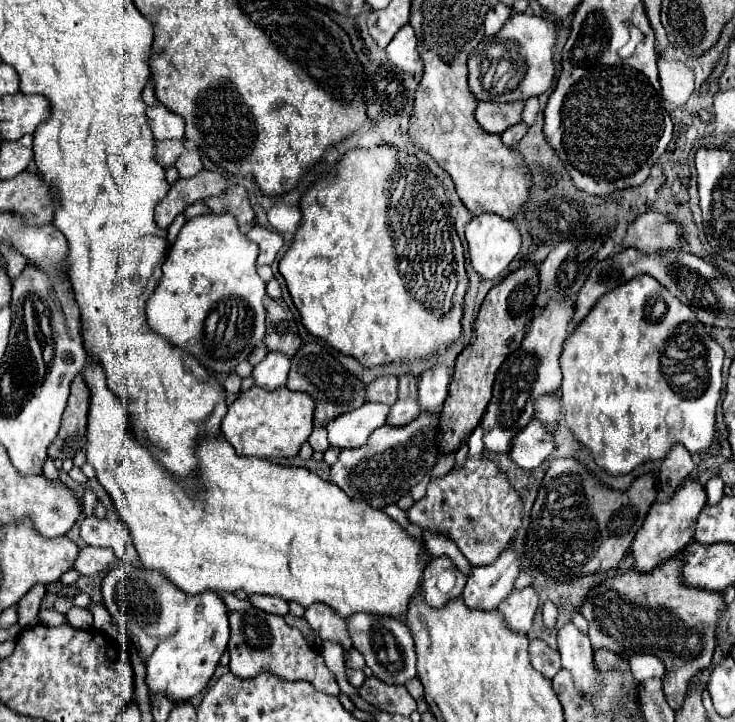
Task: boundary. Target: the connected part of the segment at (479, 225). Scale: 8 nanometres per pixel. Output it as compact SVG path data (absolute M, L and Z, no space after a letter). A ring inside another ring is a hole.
M481 213L477 217L471 217L471 221L465 227L465 239L469 245L471 265L483 279L497 279L499 275L503 275L521 249L521 235L515 223L501 219L495 213Z

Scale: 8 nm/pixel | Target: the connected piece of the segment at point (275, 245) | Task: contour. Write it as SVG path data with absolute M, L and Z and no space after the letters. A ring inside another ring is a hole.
M261 225L251 227L251 231L247 233L247 239L259 245L257 265L271 265L279 253L279 249L283 247L283 237L275 231L261 227Z

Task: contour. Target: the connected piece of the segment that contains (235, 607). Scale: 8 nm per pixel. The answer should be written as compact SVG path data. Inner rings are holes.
M224 593L222 599L228 609L228 611L245 611L252 607L251 603L247 599L239 600L233 593Z

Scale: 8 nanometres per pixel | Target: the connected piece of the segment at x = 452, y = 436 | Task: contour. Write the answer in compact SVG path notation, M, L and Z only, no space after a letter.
M525 267L525 269L517 269L515 273L509 273L499 285L495 285L487 293L475 321L477 339L475 343L465 347L465 351L455 361L453 381L449 385L449 395L445 399L441 421L439 421L439 433L437 433L439 453L445 455L445 453L459 451L459 447L469 439L473 429L481 423L485 407L491 399L495 373L501 367L501 363L507 359L507 355L511 355L519 347L525 335L525 323L531 321L535 315L537 291L539 291L537 269Z

